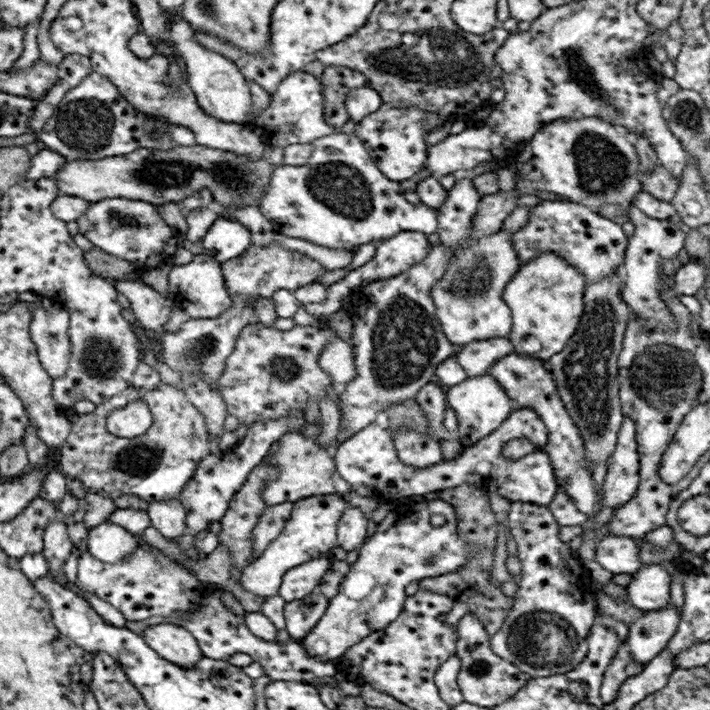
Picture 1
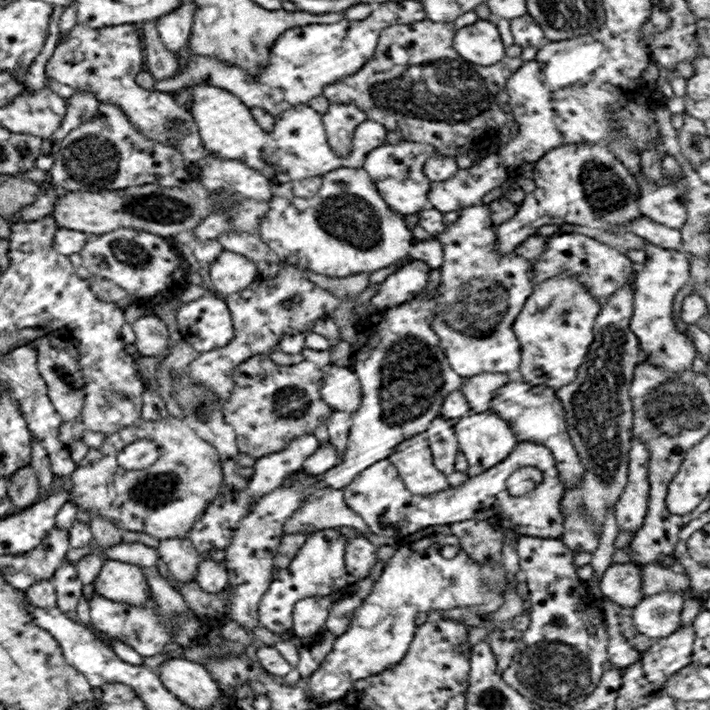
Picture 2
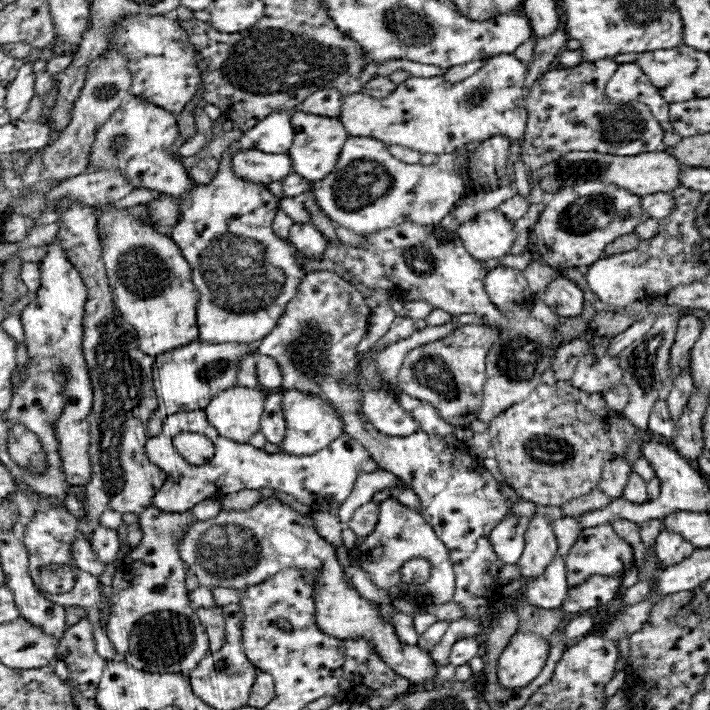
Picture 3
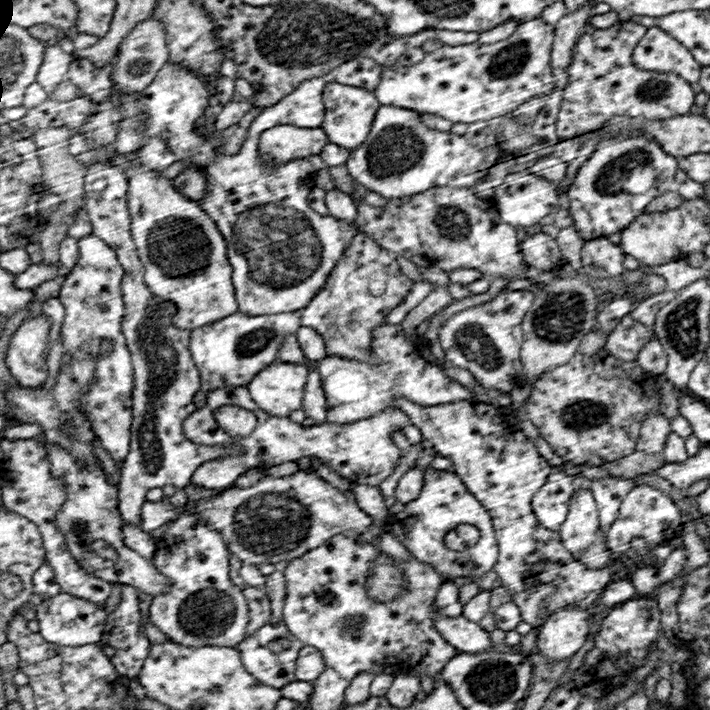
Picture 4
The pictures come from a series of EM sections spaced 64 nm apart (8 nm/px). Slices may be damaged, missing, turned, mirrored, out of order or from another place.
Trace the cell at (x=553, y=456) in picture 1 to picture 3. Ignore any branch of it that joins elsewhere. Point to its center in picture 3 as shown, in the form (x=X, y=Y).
(x=186, y=380)

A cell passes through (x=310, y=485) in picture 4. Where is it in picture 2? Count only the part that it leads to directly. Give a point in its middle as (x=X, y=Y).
(x=417, y=579)

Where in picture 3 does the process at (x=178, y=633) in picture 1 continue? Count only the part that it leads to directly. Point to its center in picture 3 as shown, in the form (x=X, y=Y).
(x=521, y=662)

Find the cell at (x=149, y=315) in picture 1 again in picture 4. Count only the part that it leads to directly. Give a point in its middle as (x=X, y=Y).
(x=601, y=258)

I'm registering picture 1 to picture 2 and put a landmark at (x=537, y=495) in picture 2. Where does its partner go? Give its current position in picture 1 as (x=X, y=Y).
(x=528, y=463)

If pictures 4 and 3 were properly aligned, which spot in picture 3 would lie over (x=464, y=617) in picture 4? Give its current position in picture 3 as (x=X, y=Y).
(x=418, y=649)

